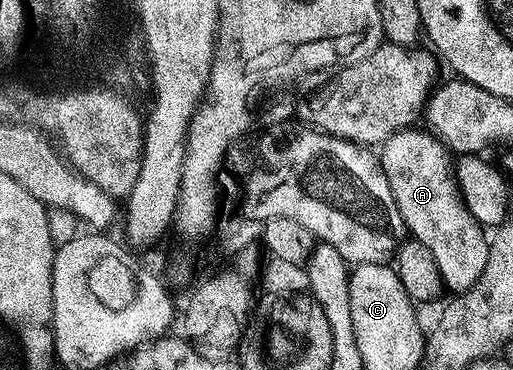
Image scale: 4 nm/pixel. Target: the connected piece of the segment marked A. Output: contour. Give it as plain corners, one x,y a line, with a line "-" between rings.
406,129
397,131
381,148
383,170
392,184
392,196
395,205
405,222
405,230
412,238
418,239
435,256
435,265
439,265
441,282
446,288
466,293
480,281
489,255
489,242
486,228
471,217
465,203
457,190
457,176
448,147
440,143
433,135
424,130

